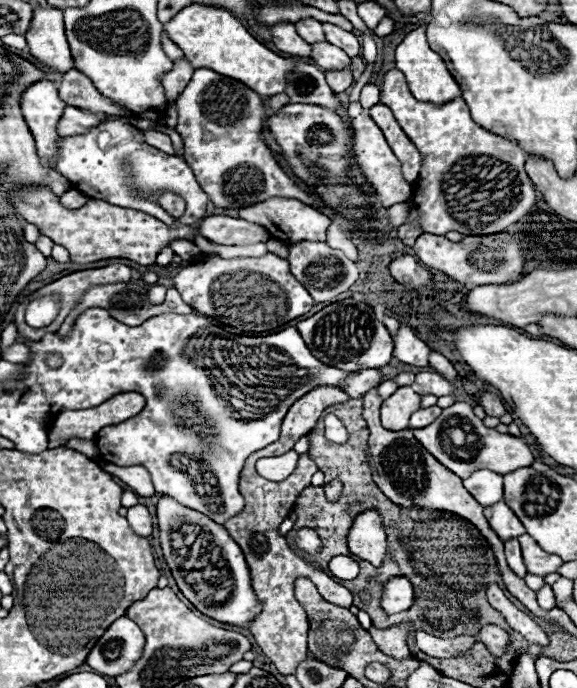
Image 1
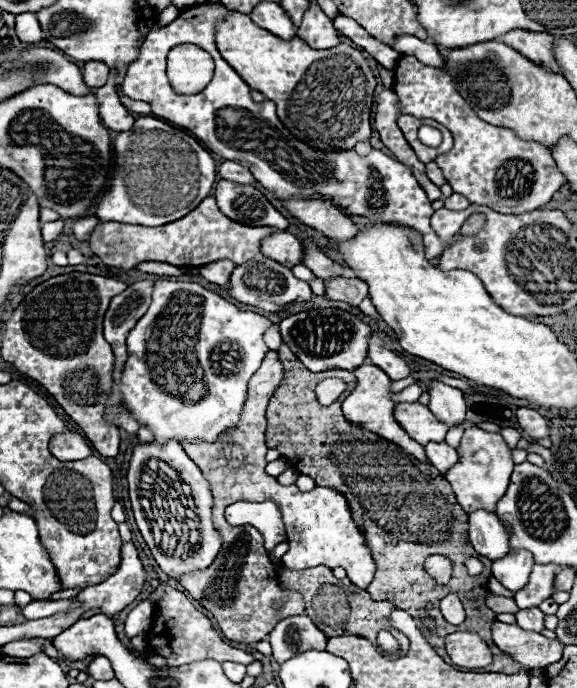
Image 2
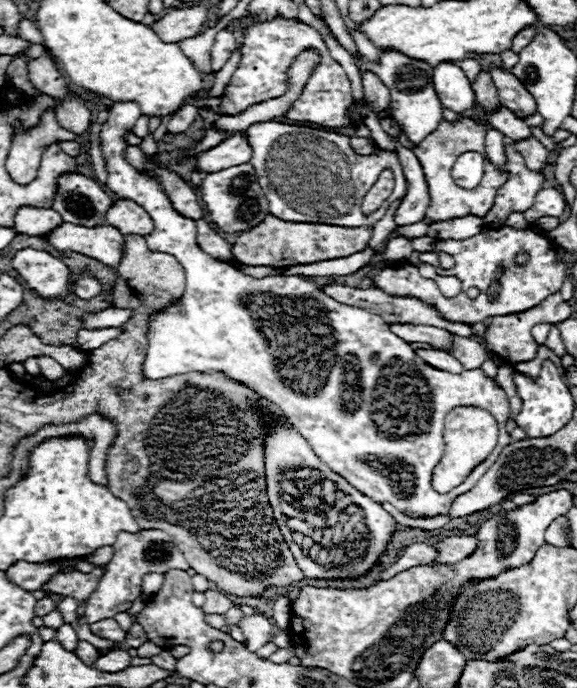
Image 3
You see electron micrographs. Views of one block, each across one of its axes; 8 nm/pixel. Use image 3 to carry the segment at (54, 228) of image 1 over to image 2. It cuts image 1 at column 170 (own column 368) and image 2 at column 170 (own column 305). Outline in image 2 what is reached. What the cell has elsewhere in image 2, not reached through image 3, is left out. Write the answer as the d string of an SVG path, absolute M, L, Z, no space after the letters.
M208 196L194 212L166 226L134 226L122 222L98 222L90 234L90 248L104 264L122 270L132 270L140 262L168 262L174 266L204 266L216 260L232 260L244 264L260 254L260 244L266 236L278 232L272 226L244 226L220 212L216 200Z

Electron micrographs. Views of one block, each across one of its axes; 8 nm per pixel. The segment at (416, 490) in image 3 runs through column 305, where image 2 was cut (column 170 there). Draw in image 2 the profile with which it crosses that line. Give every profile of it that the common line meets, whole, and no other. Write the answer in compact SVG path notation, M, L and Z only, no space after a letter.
M156 280L148 312L126 340L130 354L122 372L122 402L140 424L154 432L160 444L170 438L178 442L216 440L240 418L246 384L258 370L264 352L268 352L262 334L272 324L268 318L242 310L196 282Z

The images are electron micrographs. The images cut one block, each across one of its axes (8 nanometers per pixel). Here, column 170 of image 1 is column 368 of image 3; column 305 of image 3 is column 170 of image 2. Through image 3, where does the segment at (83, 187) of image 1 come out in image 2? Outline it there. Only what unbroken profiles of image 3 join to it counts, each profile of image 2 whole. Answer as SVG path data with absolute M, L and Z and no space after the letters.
M150 116L138 118L130 132L120 132L114 138L114 154L118 172L110 190L94 206L94 214L102 222L138 226L174 222L192 212L210 194L216 180L216 162L208 150L192 136Z

